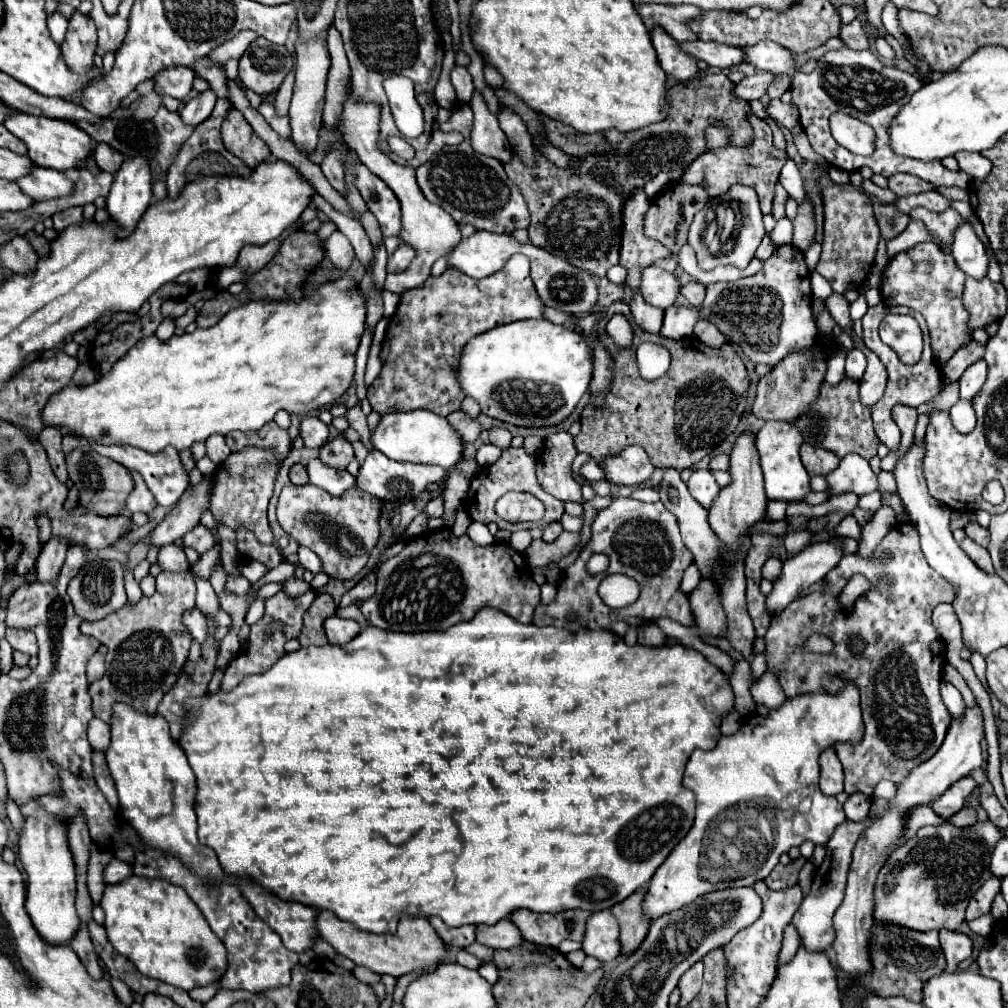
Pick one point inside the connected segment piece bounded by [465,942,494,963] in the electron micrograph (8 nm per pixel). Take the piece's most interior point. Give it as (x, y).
(482, 952)

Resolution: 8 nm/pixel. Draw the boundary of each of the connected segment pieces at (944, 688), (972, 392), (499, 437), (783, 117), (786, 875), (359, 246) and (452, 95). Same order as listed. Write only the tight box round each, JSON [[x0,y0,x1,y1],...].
[[940,682,964,716],[958,360,988,400],[490,428,512,448],[766,100,802,134],[764,858,806,890],[311,191,373,267],[436,48,456,110]]

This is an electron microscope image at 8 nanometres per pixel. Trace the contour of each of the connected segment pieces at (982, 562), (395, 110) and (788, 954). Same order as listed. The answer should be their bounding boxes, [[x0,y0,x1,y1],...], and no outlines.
[[954,530,994,574],[386,76,424,138],[778,924,800,966]]

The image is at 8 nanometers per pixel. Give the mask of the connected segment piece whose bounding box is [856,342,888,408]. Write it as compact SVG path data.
M856 342L856 348L860 348L867 359L867 367L862 376L862 384L860 384L860 402L864 402L866 408L872 408L885 392L888 375L879 358L862 346L864 344Z

